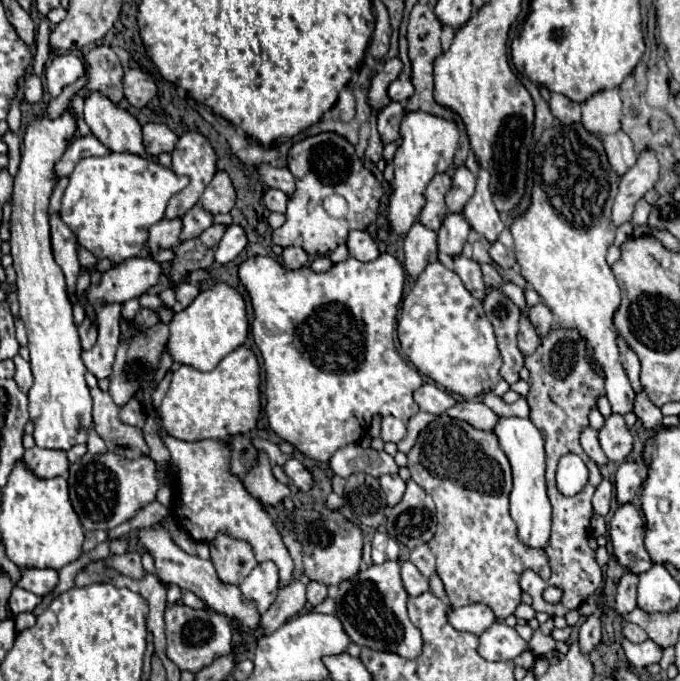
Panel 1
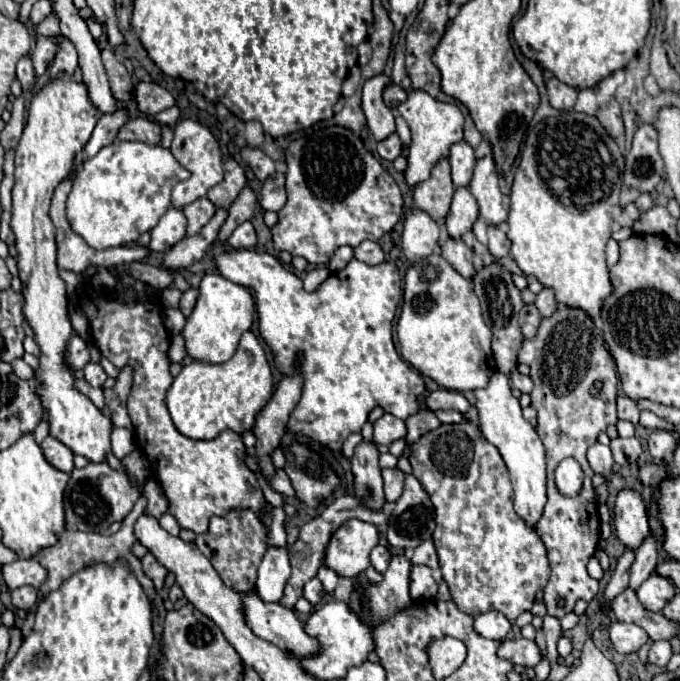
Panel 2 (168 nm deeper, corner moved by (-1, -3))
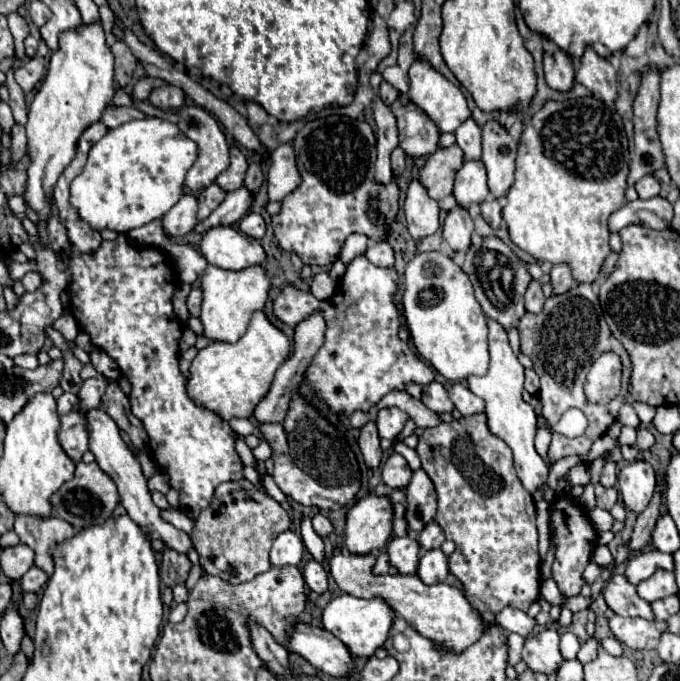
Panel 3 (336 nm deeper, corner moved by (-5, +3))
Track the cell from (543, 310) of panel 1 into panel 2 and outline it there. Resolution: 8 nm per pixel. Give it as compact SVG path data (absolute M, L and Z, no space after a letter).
M544 288L544 290L536 296L534 306L538 308L538 312L540 312L542 318L550 318L550 316L556 312L556 298L554 298L552 290Z

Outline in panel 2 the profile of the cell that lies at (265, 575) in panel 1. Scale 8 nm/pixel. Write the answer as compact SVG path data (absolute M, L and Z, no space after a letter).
M268 548L258 566L258 580L254 592L262 602L278 602L284 594L284 584L290 578L288 554L280 548Z

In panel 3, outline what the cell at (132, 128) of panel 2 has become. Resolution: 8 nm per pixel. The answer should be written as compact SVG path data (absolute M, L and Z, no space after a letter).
M108 104L106 110L102 112L102 122L106 124L106 128L116 128L128 120L136 120L144 116L136 106L114 106L114 104Z

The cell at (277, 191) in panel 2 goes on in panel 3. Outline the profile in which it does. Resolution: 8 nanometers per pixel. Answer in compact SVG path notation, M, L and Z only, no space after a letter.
M280 144L272 152L268 170L268 196L272 202L280 202L300 184L300 172L296 166L296 154L292 144Z

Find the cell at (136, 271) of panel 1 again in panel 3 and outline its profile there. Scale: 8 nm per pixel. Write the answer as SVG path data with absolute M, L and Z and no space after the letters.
M238 188L236 192L228 192L226 200L204 220L196 226L196 232L206 232L208 228L214 228L216 224L238 224L242 216L248 214L252 202L250 202L252 192L248 188Z

